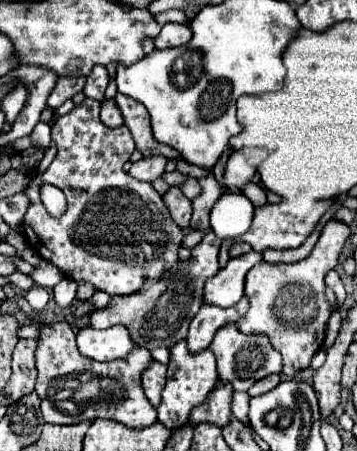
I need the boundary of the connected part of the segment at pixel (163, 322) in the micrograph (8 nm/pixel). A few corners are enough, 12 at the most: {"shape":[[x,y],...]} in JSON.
{"shape":[[210,229],[167,276],[111,298],[89,326],[121,324],[147,350],[185,340],[219,272]]}

